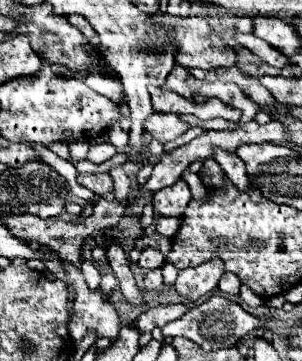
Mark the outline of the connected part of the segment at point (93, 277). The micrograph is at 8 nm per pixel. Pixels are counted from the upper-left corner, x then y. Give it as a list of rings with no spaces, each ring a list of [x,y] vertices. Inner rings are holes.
[[[82,261],[82,273],[84,273],[84,279],[90,285],[90,289],[96,289],[100,285],[102,275],[100,275],[98,267],[92,261]]]

